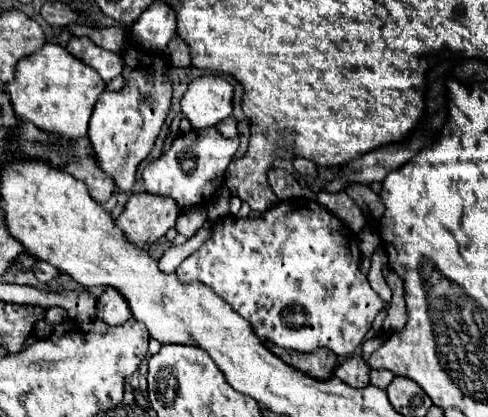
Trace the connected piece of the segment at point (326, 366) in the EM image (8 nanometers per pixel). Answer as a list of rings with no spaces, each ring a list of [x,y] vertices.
[[[263,342],[275,356],[279,356],[283,362],[287,362],[289,366],[317,378],[317,380],[325,380],[331,376],[333,368],[337,366],[337,356],[327,350],[327,348],[317,348],[315,352],[295,352],[295,350],[285,350],[285,348],[279,348],[277,344],[273,342]]]

